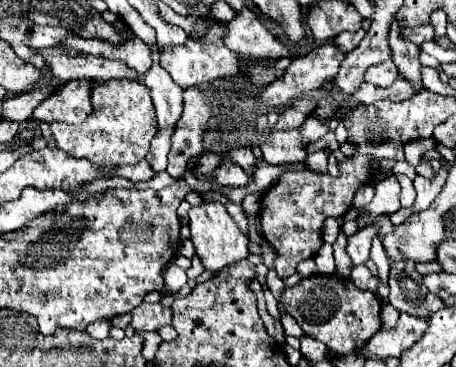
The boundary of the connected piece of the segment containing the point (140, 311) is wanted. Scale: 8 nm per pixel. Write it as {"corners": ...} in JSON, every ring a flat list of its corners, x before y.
{"corners":[[142,303,132,311,132,327,136,331,158,331,160,327,170,323,172,313,160,303]]}

